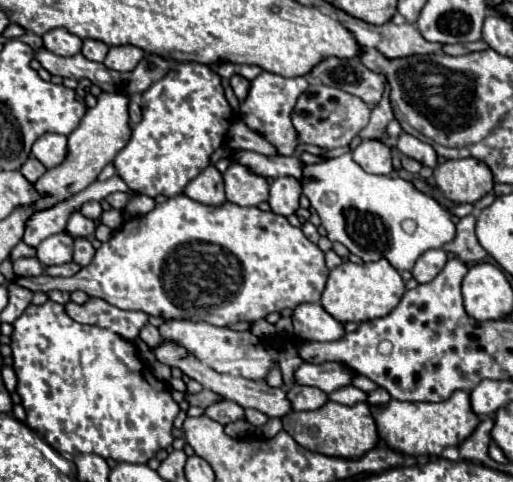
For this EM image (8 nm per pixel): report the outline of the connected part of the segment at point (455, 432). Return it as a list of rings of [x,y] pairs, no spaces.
[[[454,392],[448,400],[442,402],[402,402],[390,400],[384,406],[370,406],[370,412],[376,420],[378,434],[386,444],[402,456],[440,456],[448,446],[460,446],[478,426],[478,416],[470,408],[468,392]]]

